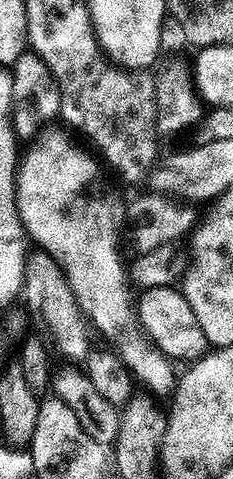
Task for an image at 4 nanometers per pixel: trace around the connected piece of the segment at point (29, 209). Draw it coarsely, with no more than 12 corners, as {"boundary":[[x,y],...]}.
{"boundary":[[68,132],[17,166],[28,240],[138,386],[174,362],[145,336],[121,258],[126,202]]}

